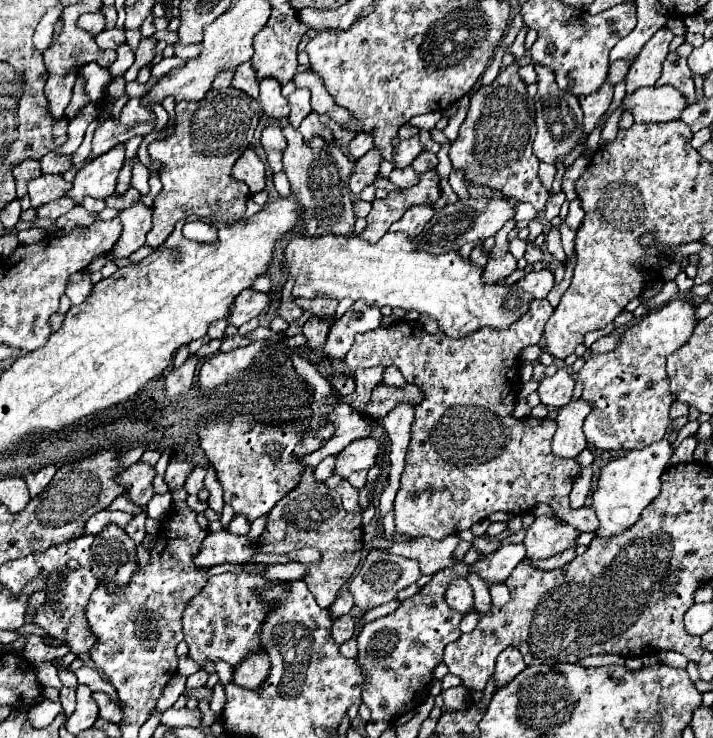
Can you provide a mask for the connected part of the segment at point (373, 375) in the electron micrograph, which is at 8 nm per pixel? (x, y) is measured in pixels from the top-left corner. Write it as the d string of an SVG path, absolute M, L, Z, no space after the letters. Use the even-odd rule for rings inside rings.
M372 366L372 368L358 368L354 372L354 378L356 378L356 398L350 404L354 410L358 410L358 412L366 410L366 404L370 400L372 388L376 388L376 384L382 382L384 370L386 370L384 366Z

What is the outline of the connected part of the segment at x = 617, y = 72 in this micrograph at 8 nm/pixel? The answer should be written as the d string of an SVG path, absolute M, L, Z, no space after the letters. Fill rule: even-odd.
M620 60L620 62L614 62L614 64L610 66L608 82L610 82L612 86L616 86L618 82L622 82L622 80L626 78L626 74L628 74L628 68L632 66L632 62L634 62L634 60Z

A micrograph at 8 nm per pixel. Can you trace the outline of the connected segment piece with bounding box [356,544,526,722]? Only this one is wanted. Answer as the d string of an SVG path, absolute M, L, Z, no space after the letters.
M502 544L496 552L482 556L472 566L460 562L452 568L444 568L432 576L432 580L412 598L404 600L402 606L384 618L364 624L362 632L358 634L358 664L364 670L366 682L362 686L362 702L372 712L372 722L386 720L392 722L394 718L402 716L418 708L426 698L432 682L434 668L442 662L442 654L446 644L460 638L460 620L464 618L462 612L452 610L446 600L446 588L456 576L466 576L470 572L478 574L486 586L494 586L506 582L518 562L526 556L524 544Z

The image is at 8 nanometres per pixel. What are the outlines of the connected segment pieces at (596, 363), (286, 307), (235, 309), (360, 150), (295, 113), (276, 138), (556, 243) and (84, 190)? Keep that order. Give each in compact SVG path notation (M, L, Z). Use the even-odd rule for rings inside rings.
M670 300L662 310L652 312L644 316L638 324L630 326L624 336L620 346L614 352L606 354L592 354L586 364L580 370L580 380L584 384L582 400L590 402L593 411L584 422L584 434L586 440L600 448L600 450L634 450L634 448L646 448L652 442L658 442L666 434L666 422L668 422L668 412L676 396L672 396L669 390L669 380L666 373L666 360L672 352L676 352L680 346L688 342L688 336L692 336L696 328L696 304L690 300ZM604 380L614 380L614 388L604 388Z
M290 280L284 290L282 290L282 304L280 304L280 310L278 310L278 316L282 316L284 320L292 322L292 320L298 320L304 310L298 308L298 304L294 302L294 296L292 296L292 288L294 288L294 280Z
M244 290L232 306L232 314L228 316L228 322L236 328L240 328L244 322L258 318L258 314L270 304L270 296L256 292L256 290Z
M360 132L360 134L348 144L348 150L350 150L350 154L366 154L372 146L374 146L374 136L372 136L372 134L366 134L366 132Z
M302 88L302 90L296 90L288 96L288 102L290 102L290 116L288 116L288 122L298 128L300 122L312 112L310 108L310 90Z
M270 124L262 130L262 138L260 144L266 152L268 164L272 168L272 172L280 172L282 170L282 152L286 148L286 140L282 136L282 128L278 124Z
M552 228L552 230L546 234L546 246L548 246L548 252L550 252L554 258L558 258L560 262L566 260L566 254L564 254L562 244L560 244L560 232L558 232L558 228Z
M118 144L104 156L98 156L94 162L80 168L74 176L72 190L66 196L72 198L76 204L82 204L86 196L102 200L112 196L122 164L124 164L124 144Z

